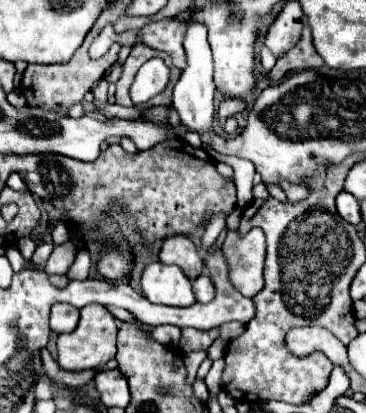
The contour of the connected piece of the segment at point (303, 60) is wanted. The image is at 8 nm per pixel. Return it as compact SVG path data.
M303 28L301 42L295 46L295 50L287 52L283 58L277 58L277 64L275 64L273 72L269 74L269 78L279 82L293 70L307 70L307 68L315 70L321 66L323 66L323 58L319 58L319 54L315 52L315 46L311 40L311 30Z

